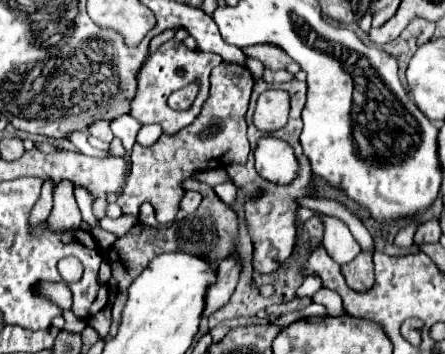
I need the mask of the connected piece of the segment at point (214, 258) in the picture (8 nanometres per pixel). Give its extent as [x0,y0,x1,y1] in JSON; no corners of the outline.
[109,180,237,336]

